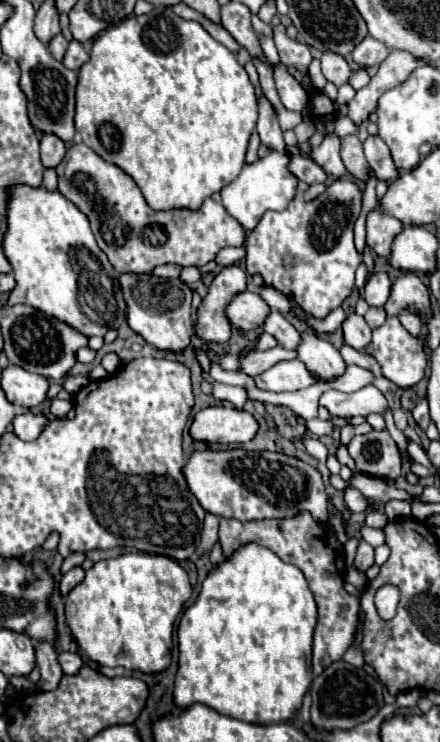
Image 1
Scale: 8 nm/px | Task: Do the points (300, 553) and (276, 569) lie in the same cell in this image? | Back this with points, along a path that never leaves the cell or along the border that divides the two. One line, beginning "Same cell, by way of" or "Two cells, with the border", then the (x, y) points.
Two cells, with the border (245, 546), (251, 543), (259, 544), (264, 546), (264, 548), (272, 550), (285, 563), (297, 566), (304, 573), (308, 586), (313, 593)

